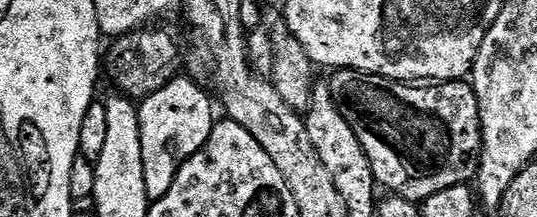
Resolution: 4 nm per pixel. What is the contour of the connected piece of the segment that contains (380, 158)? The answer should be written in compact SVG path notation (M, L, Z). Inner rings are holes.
M339 69L332 75L335 76L329 79L329 86L333 101L341 117L345 117L353 133L357 133L357 141L361 141L380 188L388 187L388 192L403 199L422 201L448 186L452 180L462 180L467 162L480 154L483 128L479 121L479 102L470 82L439 81L434 85L416 85L411 81L386 79L383 75L369 75L350 69Z

